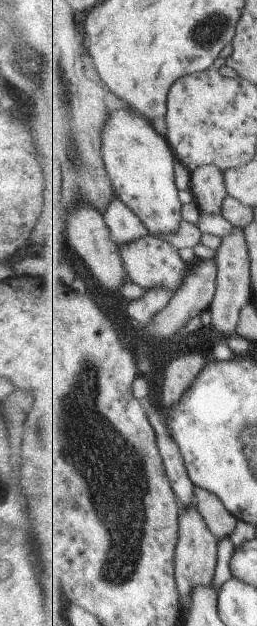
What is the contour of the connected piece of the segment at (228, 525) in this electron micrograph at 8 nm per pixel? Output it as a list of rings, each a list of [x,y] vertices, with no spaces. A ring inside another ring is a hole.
[[[197,487],[196,493],[197,509],[204,517],[207,527],[214,533],[217,539],[230,538],[236,527],[238,527],[238,517],[232,515],[224,506],[224,503],[210,491]]]

